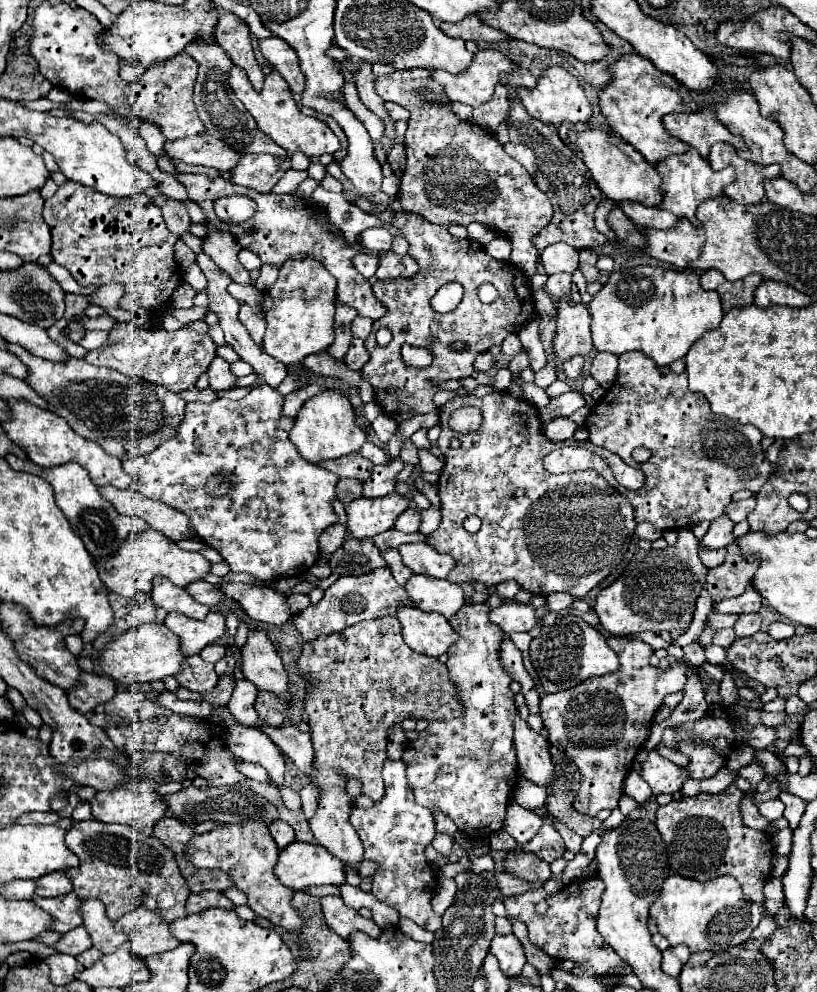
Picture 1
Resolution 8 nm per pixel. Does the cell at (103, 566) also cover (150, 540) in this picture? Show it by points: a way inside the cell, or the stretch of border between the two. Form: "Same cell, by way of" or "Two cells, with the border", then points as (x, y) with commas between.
Same cell, by way of (125, 555)

